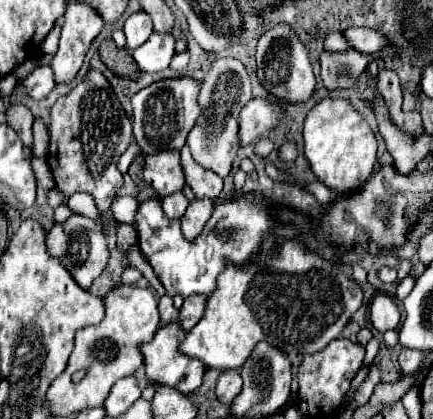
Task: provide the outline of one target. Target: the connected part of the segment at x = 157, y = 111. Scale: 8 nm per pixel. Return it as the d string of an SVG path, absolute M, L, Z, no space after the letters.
M172 78L154 82L132 96L134 108L134 140L144 154L158 154L162 150L180 150L186 144L186 136L200 116L196 102L200 84L192 78Z

